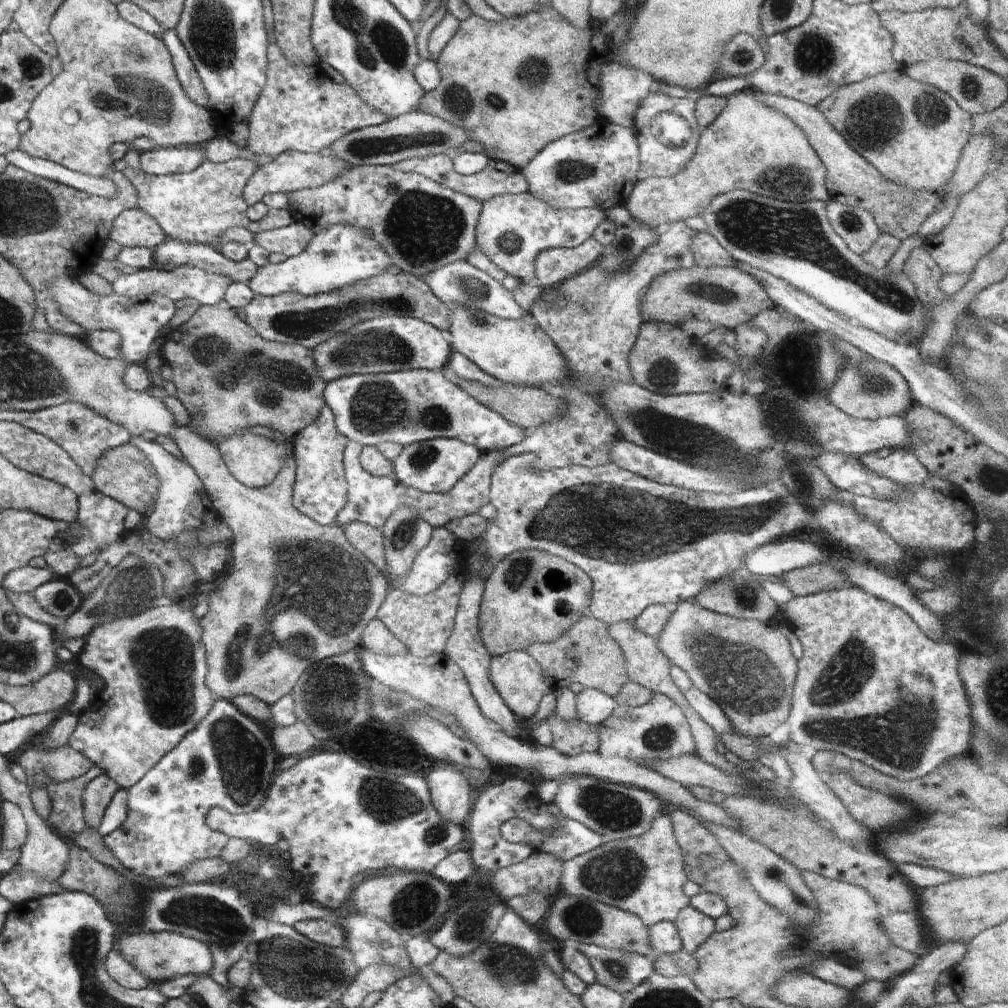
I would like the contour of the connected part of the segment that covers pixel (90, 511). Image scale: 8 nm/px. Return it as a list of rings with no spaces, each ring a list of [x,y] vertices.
[[[96,492],[89,495],[78,495],[77,500],[80,504],[79,515],[75,522],[78,526],[78,532],[83,527],[88,529],[88,536],[80,536],[72,542],[72,550],[85,562],[90,562],[104,547],[110,546],[118,540],[118,536],[124,530],[124,522],[118,520],[118,502],[114,500],[96,500]]]

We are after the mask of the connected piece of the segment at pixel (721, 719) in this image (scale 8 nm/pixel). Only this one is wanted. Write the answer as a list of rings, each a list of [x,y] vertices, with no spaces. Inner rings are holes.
[[[692,687],[684,693],[690,706],[710,725],[717,733],[736,733],[731,720],[720,708],[719,704],[714,702],[705,692]]]

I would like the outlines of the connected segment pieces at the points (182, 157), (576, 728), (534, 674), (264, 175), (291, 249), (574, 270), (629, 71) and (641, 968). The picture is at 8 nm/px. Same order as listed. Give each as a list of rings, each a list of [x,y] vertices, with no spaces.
[[[206,146],[160,147],[140,154],[140,170],[151,175],[171,175],[194,170],[205,160]]]
[[[557,716],[546,719],[550,723],[555,736],[553,746],[563,755],[577,755],[583,752],[596,751],[599,747],[598,726],[592,726],[584,721],[578,723],[564,723]]]
[[[510,651],[501,655],[492,655],[490,659],[490,676],[504,702],[510,707],[518,720],[534,720],[542,696],[554,688],[542,672],[538,661],[526,651]]]
[[[326,150],[320,153],[303,153],[300,151],[288,151],[279,154],[274,160],[260,164],[256,172],[250,176],[243,190],[243,199],[250,206],[260,202],[268,193],[290,194],[300,189],[319,187],[326,181],[332,180],[338,171],[344,167],[350,167],[345,161],[341,161]]]
[[[295,221],[279,229],[256,233],[254,244],[263,246],[269,253],[280,253],[291,258],[304,252],[313,234],[311,228]]]
[[[594,237],[571,249],[546,249],[539,253],[535,261],[538,284],[545,289],[567,281],[570,277],[594,266],[603,255],[603,250],[604,247],[594,240]]]
[[[609,59],[602,67],[599,81],[602,97],[599,116],[633,130],[635,112],[640,101],[648,96],[651,76]]]
[[[586,943],[579,949],[589,958],[596,982],[623,996],[656,972],[651,956]]]

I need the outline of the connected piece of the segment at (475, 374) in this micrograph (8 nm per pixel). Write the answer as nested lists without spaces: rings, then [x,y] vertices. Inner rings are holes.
[[[452,351],[449,356],[449,361],[446,366],[442,368],[443,375],[454,384],[458,384],[460,379],[468,379],[469,381],[476,381],[488,386],[502,387],[504,382],[487,372],[480,370],[473,362],[470,362],[463,354]]]

